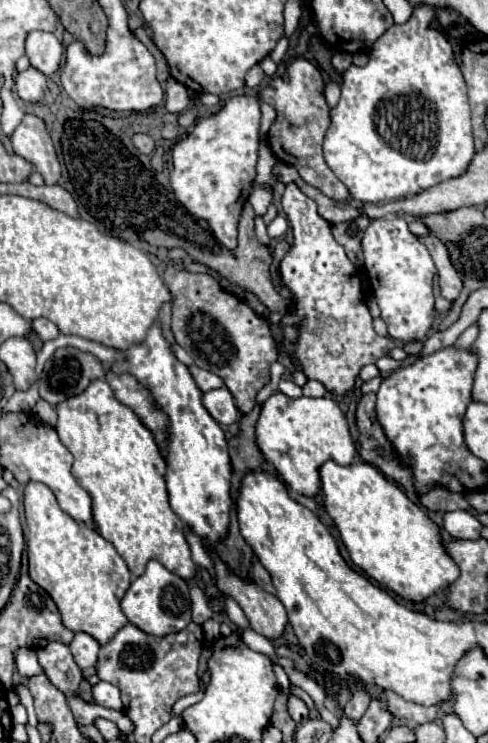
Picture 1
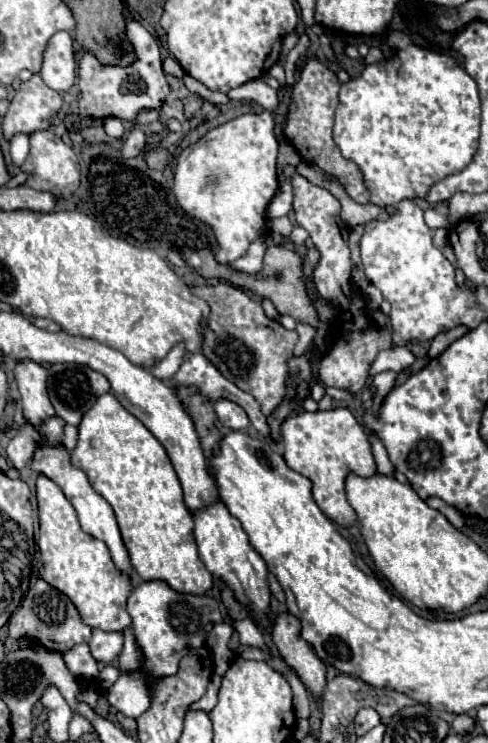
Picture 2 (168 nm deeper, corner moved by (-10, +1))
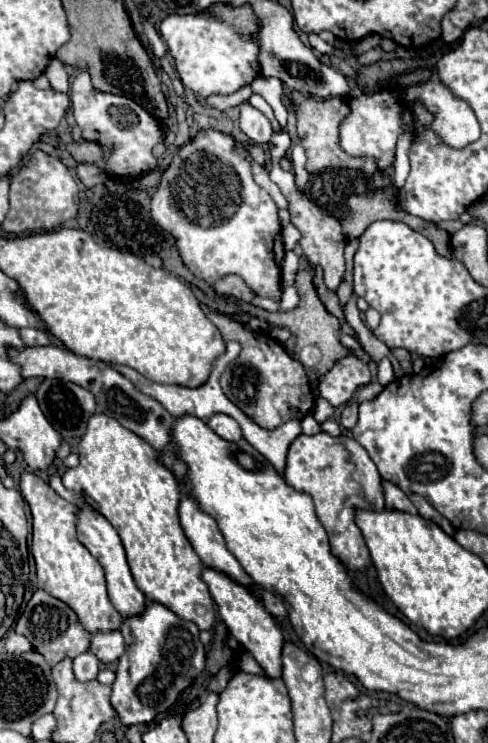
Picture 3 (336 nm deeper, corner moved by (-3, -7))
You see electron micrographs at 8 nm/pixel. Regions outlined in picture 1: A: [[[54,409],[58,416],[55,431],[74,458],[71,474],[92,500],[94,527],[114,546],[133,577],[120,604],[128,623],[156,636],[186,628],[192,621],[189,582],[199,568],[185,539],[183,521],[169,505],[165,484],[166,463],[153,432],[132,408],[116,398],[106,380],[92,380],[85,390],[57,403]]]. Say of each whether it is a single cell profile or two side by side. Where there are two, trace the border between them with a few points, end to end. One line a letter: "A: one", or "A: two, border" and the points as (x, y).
A: two, border (133, 578), (139, 575), (145, 565), (154, 558), (188, 582)

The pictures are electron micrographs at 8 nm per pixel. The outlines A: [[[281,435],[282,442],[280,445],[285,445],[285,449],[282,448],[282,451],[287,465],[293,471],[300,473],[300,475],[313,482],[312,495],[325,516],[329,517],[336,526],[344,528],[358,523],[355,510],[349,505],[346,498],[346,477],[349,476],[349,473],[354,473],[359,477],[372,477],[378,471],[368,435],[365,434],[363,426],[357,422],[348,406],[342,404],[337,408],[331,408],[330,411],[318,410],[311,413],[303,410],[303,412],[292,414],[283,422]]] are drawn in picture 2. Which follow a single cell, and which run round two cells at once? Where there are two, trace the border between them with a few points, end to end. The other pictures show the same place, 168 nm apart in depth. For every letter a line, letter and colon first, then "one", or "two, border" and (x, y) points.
A: one

